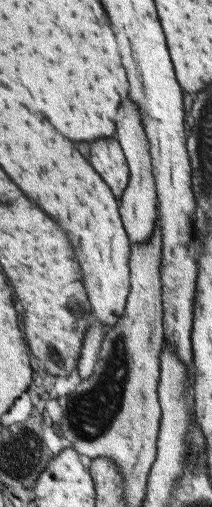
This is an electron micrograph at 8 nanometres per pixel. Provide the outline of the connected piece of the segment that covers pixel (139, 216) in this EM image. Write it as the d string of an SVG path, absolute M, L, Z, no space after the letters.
M126 103L126 111L118 115L118 139L125 159L129 166L129 183L120 197L118 211L120 221L131 246L149 241L150 233L154 229L154 209L156 209L156 189L154 189L154 177L152 177L152 165L150 165L150 145L146 139L145 125L142 124L138 109L132 103Z

